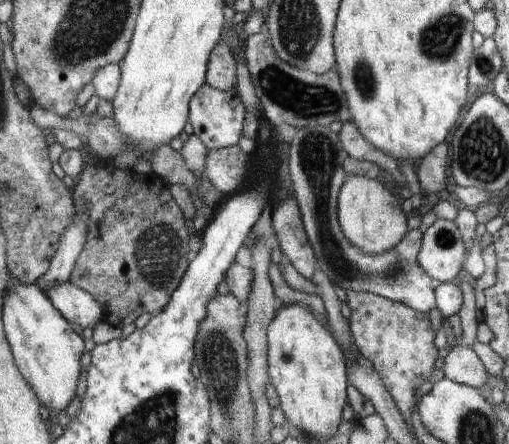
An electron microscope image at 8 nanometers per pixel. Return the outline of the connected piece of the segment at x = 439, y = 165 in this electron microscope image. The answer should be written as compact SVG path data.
M447 144L433 146L415 166L422 191L440 192L445 189L445 167L449 164Z

